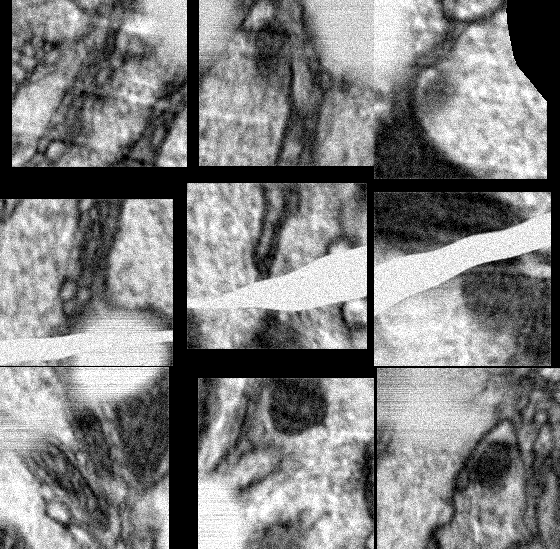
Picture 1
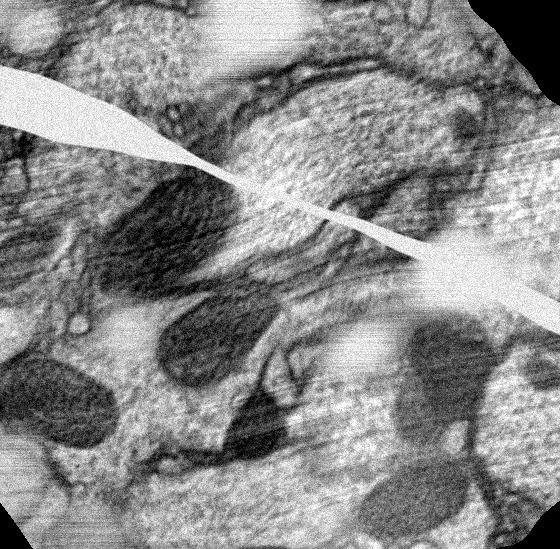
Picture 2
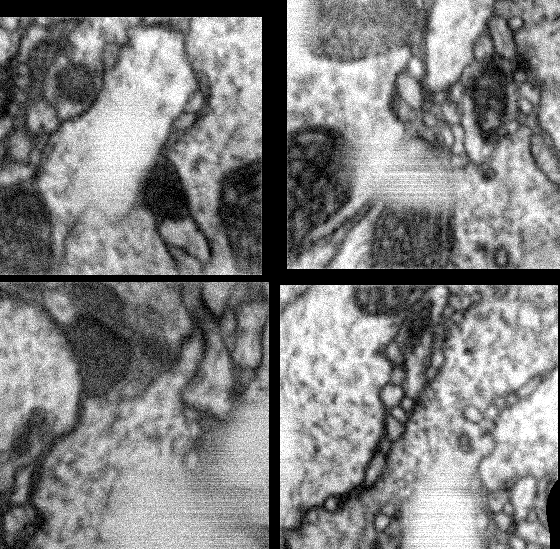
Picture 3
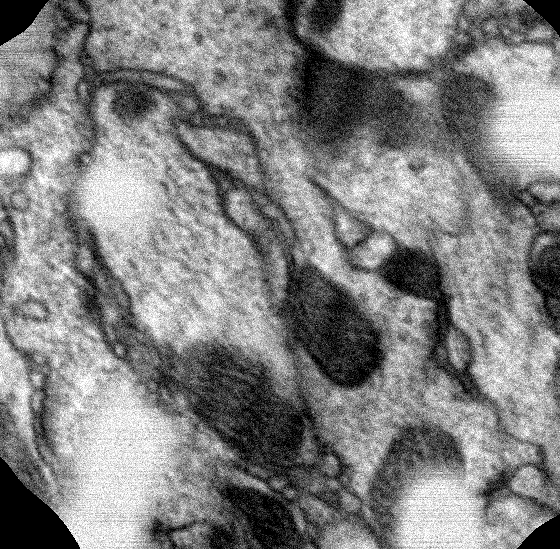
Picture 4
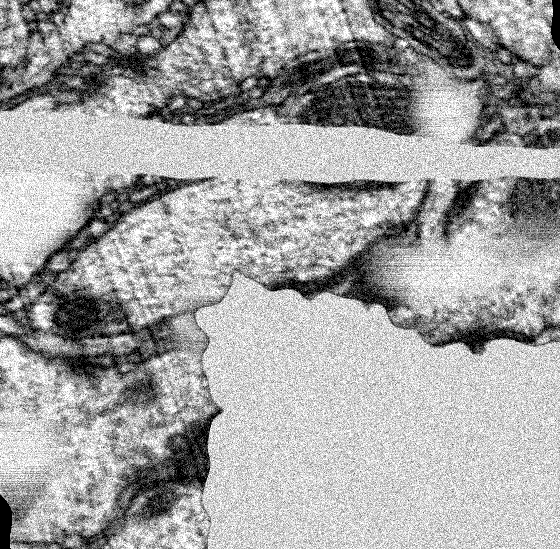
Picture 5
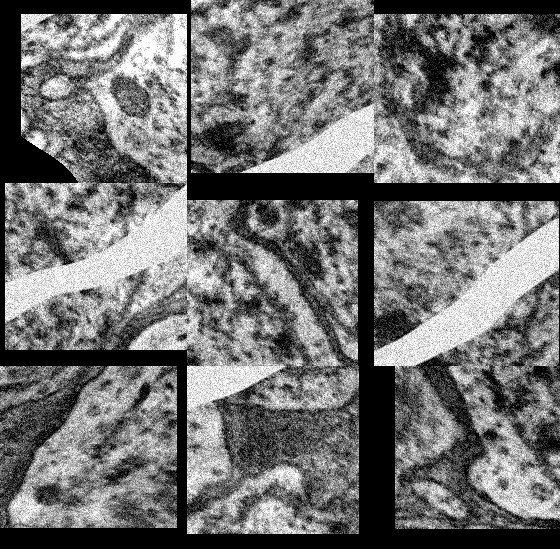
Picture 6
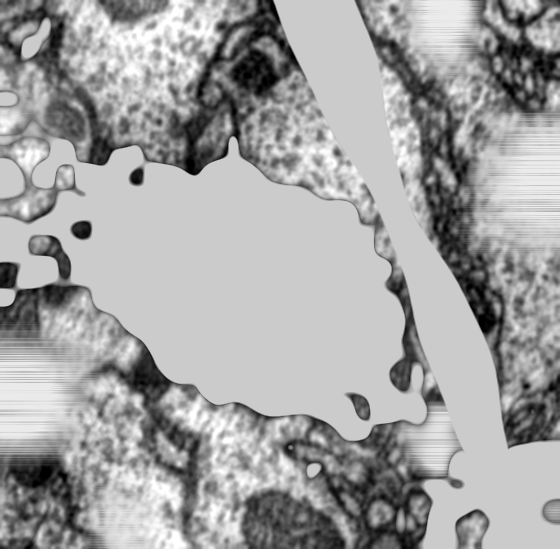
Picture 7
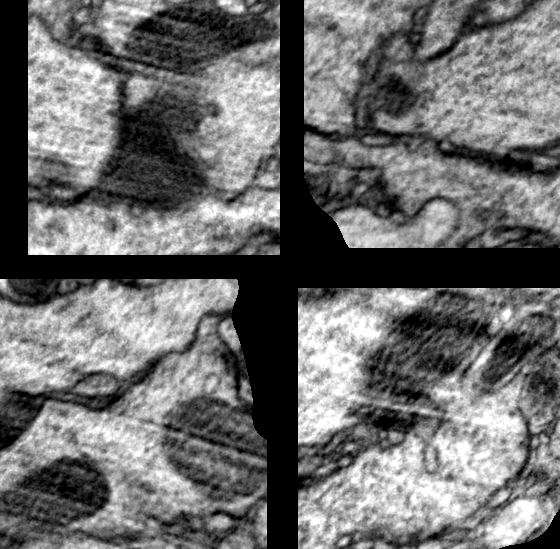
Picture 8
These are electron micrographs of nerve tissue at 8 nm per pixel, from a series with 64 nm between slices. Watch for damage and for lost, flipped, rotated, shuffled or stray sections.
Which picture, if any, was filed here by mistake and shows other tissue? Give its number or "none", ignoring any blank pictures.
6

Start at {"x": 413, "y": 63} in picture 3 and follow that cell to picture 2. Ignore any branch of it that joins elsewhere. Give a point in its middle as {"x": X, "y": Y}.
{"x": 58, "y": 314}

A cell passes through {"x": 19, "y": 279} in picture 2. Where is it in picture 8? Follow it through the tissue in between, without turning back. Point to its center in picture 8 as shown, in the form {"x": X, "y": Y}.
{"x": 534, "y": 329}

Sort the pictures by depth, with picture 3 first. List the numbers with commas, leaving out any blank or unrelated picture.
3, 2, 4, 8, 7, 1, 5

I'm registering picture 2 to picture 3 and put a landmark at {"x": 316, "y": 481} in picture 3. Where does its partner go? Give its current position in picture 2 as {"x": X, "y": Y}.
{"x": 413, "y": 95}

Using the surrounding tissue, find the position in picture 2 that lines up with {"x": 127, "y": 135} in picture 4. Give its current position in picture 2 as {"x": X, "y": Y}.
{"x": 431, "y": 119}

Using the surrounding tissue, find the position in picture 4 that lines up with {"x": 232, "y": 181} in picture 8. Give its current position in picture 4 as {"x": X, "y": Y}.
{"x": 340, "y": 184}

